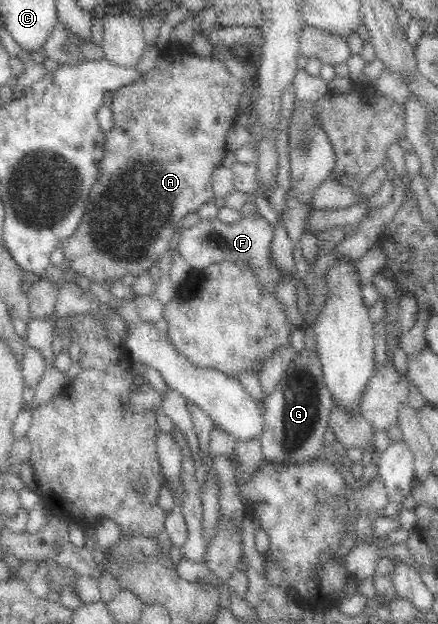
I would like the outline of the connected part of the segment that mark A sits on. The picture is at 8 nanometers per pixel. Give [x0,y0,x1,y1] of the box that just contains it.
[62,43,242,283]

